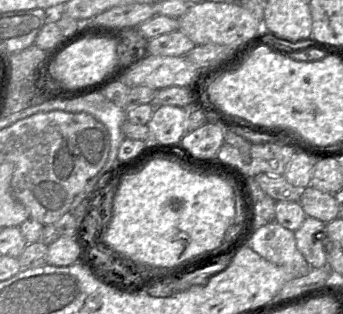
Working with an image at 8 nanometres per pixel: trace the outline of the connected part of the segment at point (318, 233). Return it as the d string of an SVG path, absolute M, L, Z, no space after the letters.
M313 217L305 218L294 232L296 245L311 268L327 266L324 232L326 223Z

